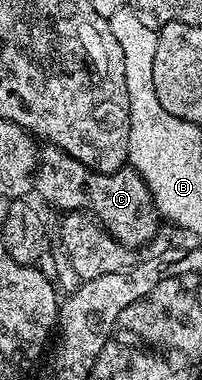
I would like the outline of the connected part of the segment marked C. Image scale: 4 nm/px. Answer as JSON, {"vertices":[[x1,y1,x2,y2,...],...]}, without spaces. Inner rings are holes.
{"vertices":[[45,145,39,151,34,190,37,195,40,193,42,201,57,206,60,212,83,212,95,218,116,242,129,248,146,245,162,225,150,188,136,170,125,168,103,174,86,168,86,164,74,160,74,156,56,146]]}

